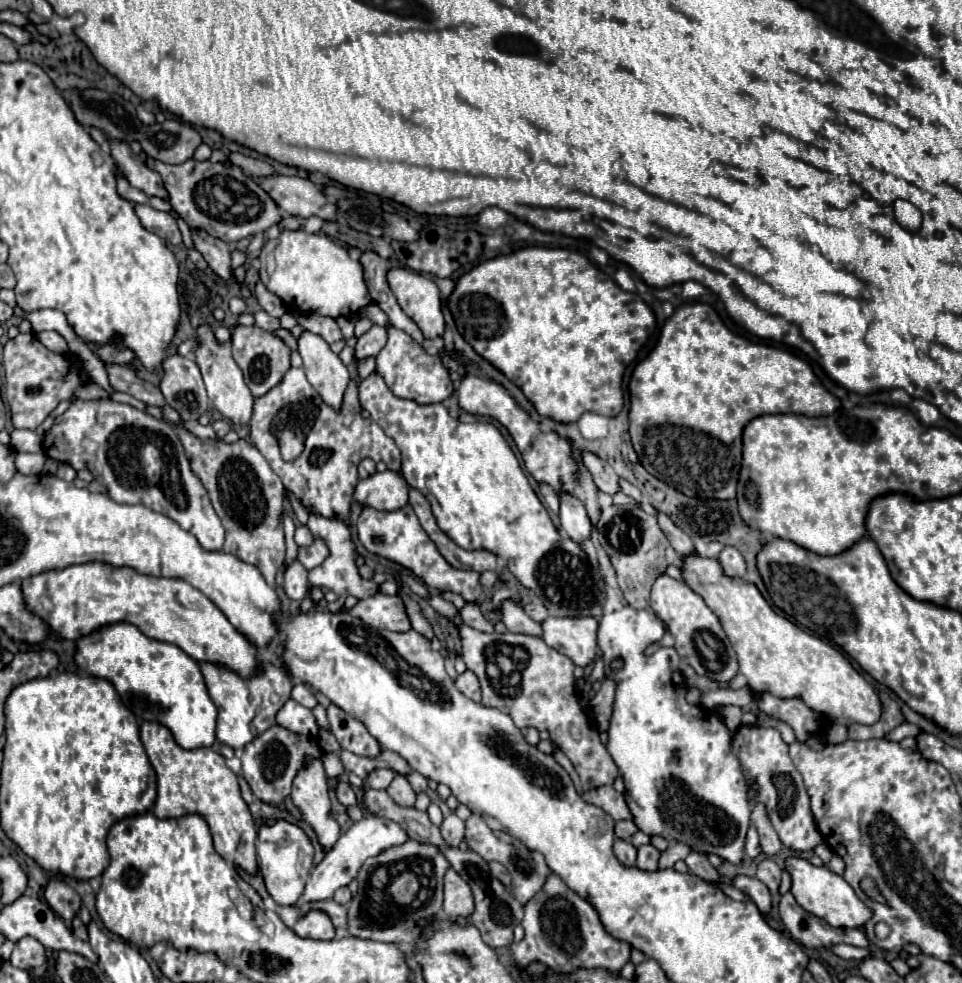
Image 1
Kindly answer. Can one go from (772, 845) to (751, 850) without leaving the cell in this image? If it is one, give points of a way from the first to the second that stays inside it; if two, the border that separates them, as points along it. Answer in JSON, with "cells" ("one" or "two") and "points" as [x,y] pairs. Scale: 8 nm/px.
{"cells":"two","points":[[752,824],[756,827],[757,833],[759,834],[759,841],[762,853]]}

